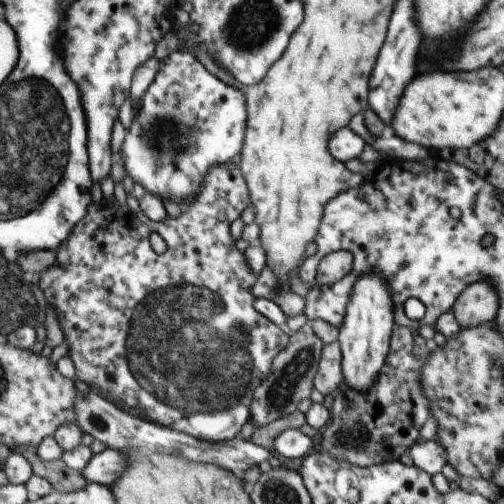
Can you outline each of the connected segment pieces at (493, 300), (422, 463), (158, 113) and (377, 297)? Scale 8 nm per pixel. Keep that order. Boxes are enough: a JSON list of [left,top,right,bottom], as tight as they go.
[[454,281,499,329],[409,438,448,476],[120,50,247,208],[338,273,395,391]]

